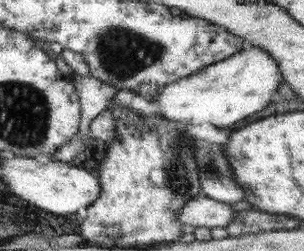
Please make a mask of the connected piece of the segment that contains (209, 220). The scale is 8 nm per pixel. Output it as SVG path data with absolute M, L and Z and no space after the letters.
M202 193L189 200L185 207L178 212L178 219L183 224L195 228L205 226L211 228L226 228L238 216L239 210L234 210L229 203L214 200Z

